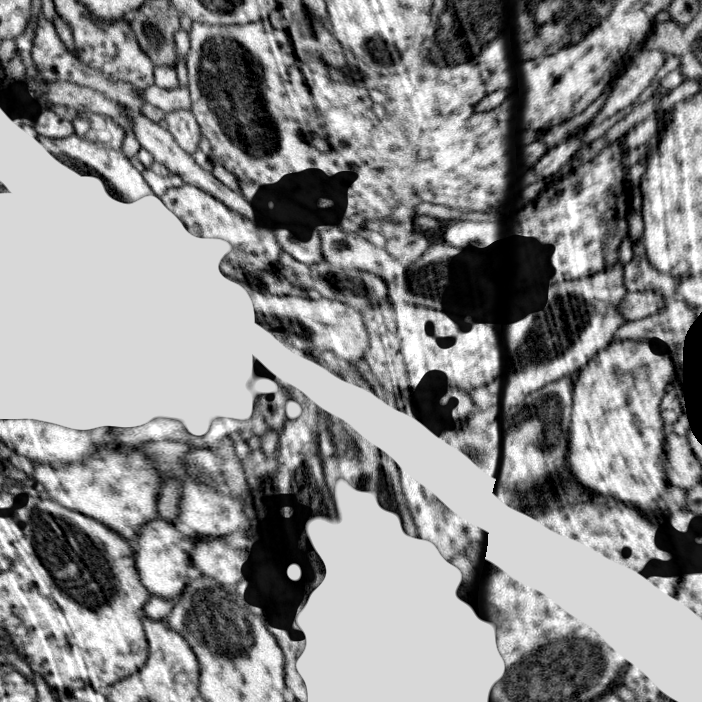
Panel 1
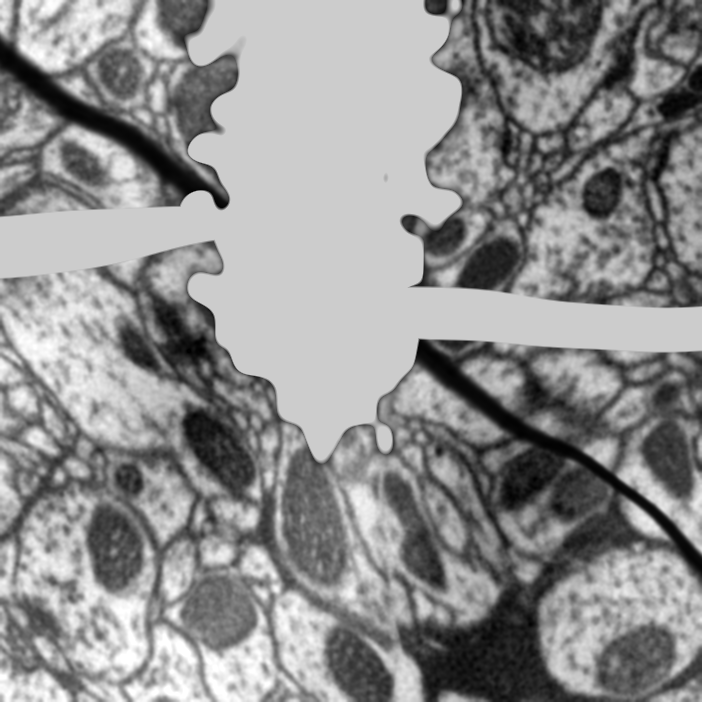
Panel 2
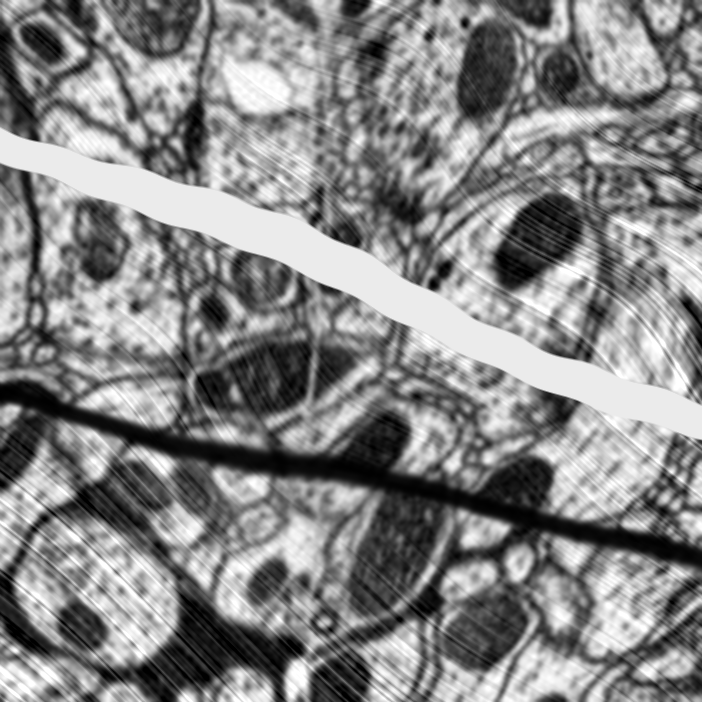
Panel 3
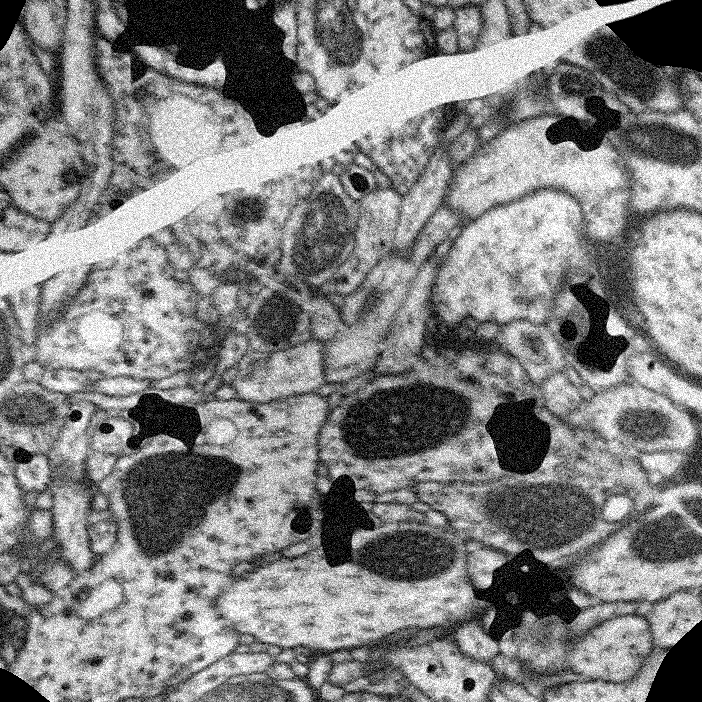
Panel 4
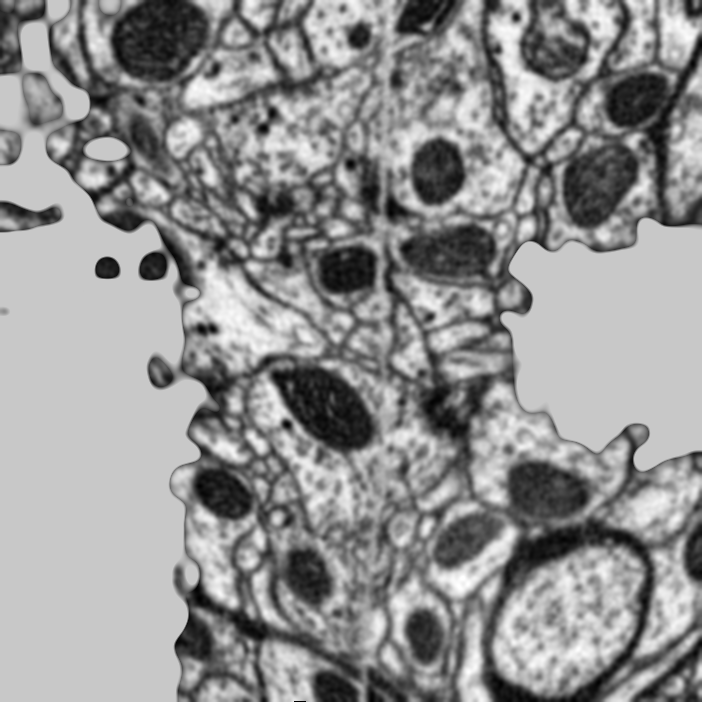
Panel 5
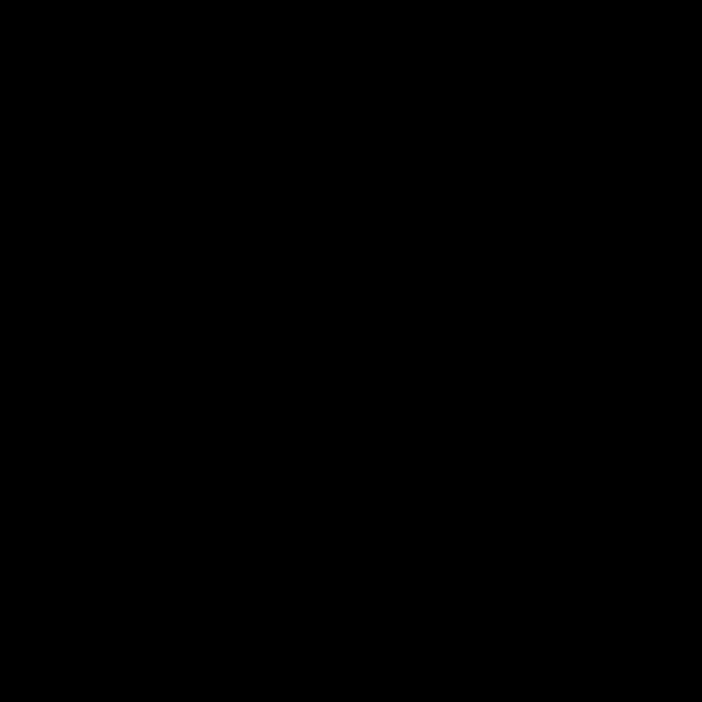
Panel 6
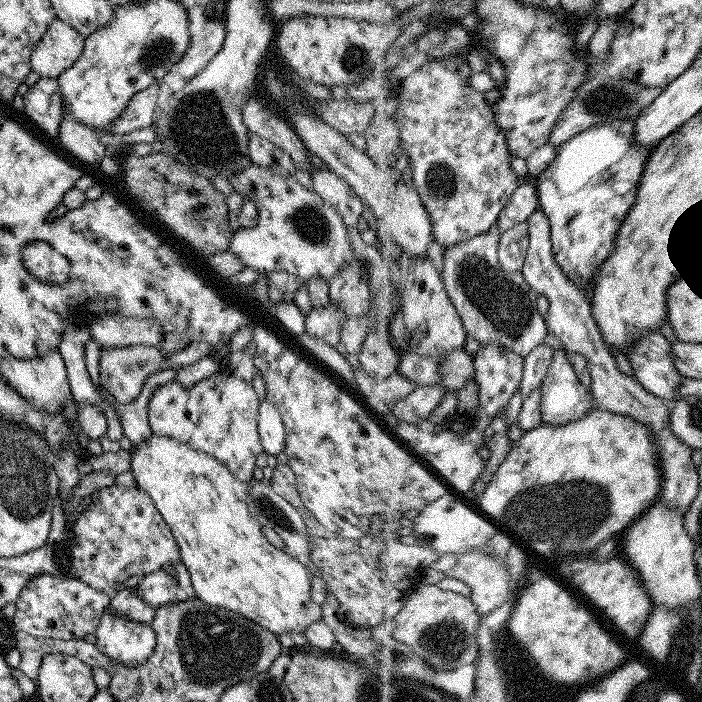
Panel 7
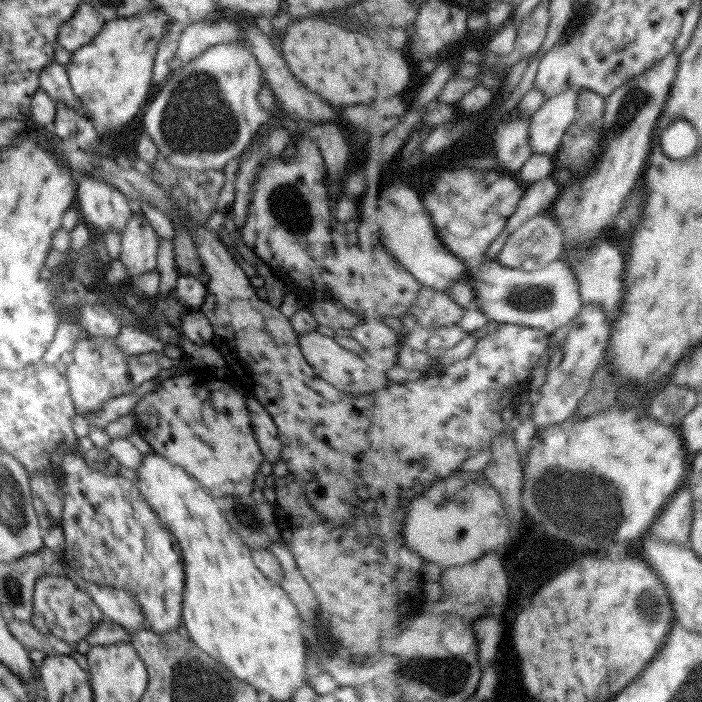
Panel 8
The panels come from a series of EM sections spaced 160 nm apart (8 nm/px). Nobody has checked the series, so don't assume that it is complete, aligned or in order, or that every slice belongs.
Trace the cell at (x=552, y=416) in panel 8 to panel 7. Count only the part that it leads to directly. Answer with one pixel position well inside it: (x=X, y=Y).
(x=564, y=398)

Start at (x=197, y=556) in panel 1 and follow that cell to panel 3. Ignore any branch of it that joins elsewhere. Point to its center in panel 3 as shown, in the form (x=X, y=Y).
(x=518, y=560)

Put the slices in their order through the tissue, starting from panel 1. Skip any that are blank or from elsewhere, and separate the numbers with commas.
1, 2, 3, 4, 5, 7, 8

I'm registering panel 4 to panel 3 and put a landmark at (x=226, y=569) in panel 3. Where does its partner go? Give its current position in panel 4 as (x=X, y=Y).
(x=623, y=383)

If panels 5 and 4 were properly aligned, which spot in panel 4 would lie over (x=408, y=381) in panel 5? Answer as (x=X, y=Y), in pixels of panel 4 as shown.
(x=419, y=339)

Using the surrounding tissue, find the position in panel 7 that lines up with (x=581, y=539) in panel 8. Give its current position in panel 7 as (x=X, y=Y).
(x=568, y=549)

